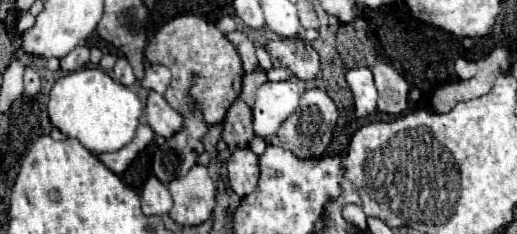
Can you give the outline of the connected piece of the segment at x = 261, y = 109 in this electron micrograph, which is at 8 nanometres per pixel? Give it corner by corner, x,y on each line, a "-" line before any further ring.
264,82
256,92
256,104
252,108
252,126
256,136
272,136
280,124
298,108
300,88
298,82

